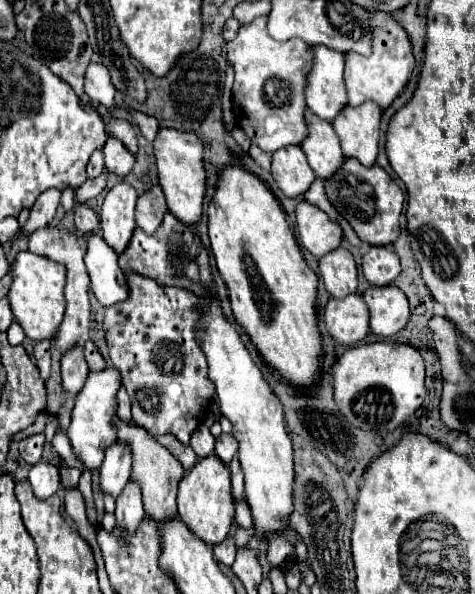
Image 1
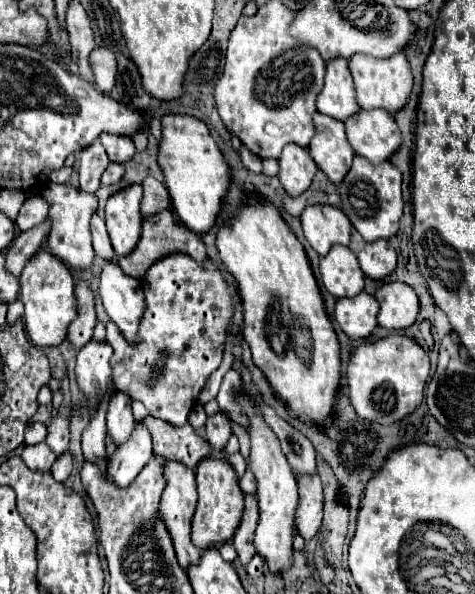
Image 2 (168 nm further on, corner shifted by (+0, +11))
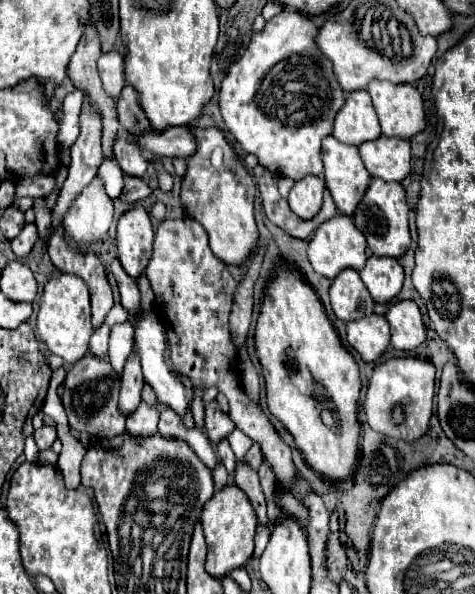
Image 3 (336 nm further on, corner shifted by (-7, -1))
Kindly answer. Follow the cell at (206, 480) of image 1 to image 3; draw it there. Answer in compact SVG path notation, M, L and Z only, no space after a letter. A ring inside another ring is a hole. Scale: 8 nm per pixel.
M231 484L223 488L221 492L215 492L213 500L205 504L203 514L201 514L201 526L205 532L207 540L207 572L213 578L223 578L229 576L231 570L243 568L247 560L253 556L255 544L255 528L257 528L257 516L251 508L251 504L245 500L245 494L239 488L233 488Z

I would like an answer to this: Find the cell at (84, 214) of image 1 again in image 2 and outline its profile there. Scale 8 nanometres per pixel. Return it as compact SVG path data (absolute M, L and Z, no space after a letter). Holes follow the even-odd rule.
M94 214L90 226L92 226L92 242L94 242L96 254L98 254L102 260L116 258L116 256L114 256L114 250L112 250L112 246L110 246L110 238L108 238L104 220L102 220L98 214Z

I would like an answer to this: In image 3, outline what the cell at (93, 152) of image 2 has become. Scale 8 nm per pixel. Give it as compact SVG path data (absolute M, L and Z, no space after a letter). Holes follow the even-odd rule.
M103 160L101 168L99 168L99 176L103 180L105 192L109 198L119 198L121 190L123 190L123 172L117 164L109 164L109 160Z

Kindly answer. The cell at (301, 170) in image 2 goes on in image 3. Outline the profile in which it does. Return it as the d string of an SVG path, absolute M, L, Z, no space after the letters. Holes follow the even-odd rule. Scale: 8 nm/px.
M305 176L295 182L293 190L289 192L289 206L301 220L313 220L321 210L325 184L317 176Z

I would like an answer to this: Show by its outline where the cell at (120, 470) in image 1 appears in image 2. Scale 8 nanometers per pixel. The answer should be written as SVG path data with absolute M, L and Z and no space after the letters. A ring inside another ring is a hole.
M118 392L114 400L108 406L106 414L106 426L108 426L108 436L116 446L122 446L134 432L134 416L130 408L130 396L124 396L124 392Z

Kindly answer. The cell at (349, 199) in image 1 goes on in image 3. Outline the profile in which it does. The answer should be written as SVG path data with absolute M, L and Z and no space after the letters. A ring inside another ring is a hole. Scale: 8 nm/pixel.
M373 178L369 192L363 196L361 204L357 206L357 212L353 214L353 222L365 234L373 256L401 258L409 250L409 244L411 244L407 214L409 214L409 206L405 200L403 186L399 182L385 182L385 180Z

